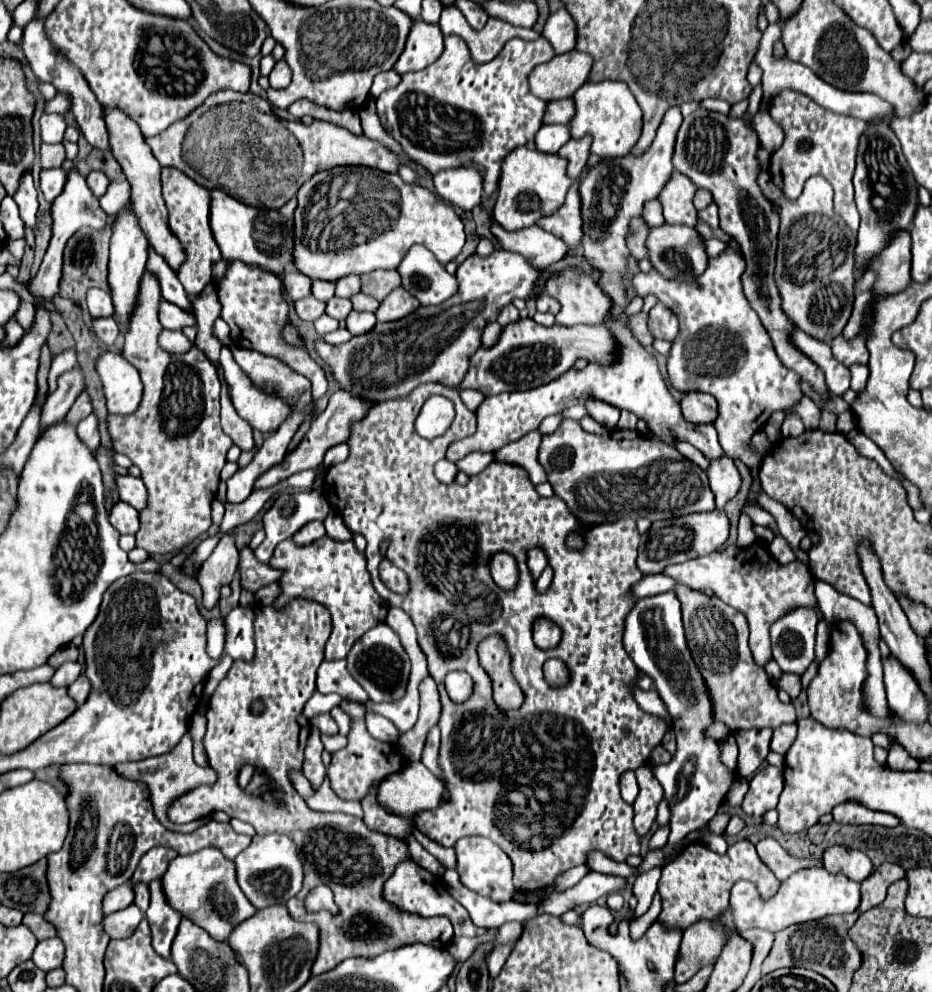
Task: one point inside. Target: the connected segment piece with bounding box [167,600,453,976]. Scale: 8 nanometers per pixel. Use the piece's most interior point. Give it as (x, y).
(340, 851)

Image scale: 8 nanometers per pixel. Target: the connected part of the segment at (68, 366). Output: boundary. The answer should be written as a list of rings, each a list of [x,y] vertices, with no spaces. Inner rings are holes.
[[[66,349],[52,359],[48,376],[48,394],[53,393],[57,388],[57,378],[63,372],[72,370],[77,366],[77,356],[74,349]]]

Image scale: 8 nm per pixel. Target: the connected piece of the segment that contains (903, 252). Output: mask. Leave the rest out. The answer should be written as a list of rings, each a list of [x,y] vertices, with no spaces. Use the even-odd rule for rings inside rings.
[[[901,230],[893,236],[883,254],[871,264],[879,274],[875,290],[879,294],[897,294],[907,288],[911,280],[911,236]]]

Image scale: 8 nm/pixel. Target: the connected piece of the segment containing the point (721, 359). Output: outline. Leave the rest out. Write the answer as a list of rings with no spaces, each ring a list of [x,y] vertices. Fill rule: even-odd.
[[[727,246],[723,254],[709,258],[707,270],[691,284],[667,280],[665,276],[659,276],[659,272],[651,270],[647,274],[635,274],[633,288],[641,298],[655,294],[677,314],[679,324],[687,324],[681,326],[681,334],[675,338],[669,354],[667,372],[671,386],[683,394],[693,390],[713,394],[719,402],[719,418],[715,420],[715,428],[725,454],[733,460],[739,458],[749,468],[759,468],[761,456],[751,446],[751,438],[765,426],[773,412],[785,412],[786,419],[782,425],[784,438],[805,432],[801,418],[793,414],[793,406],[803,398],[803,390],[799,374],[781,364],[767,330],[743,296],[743,270],[745,262],[741,254]]]

